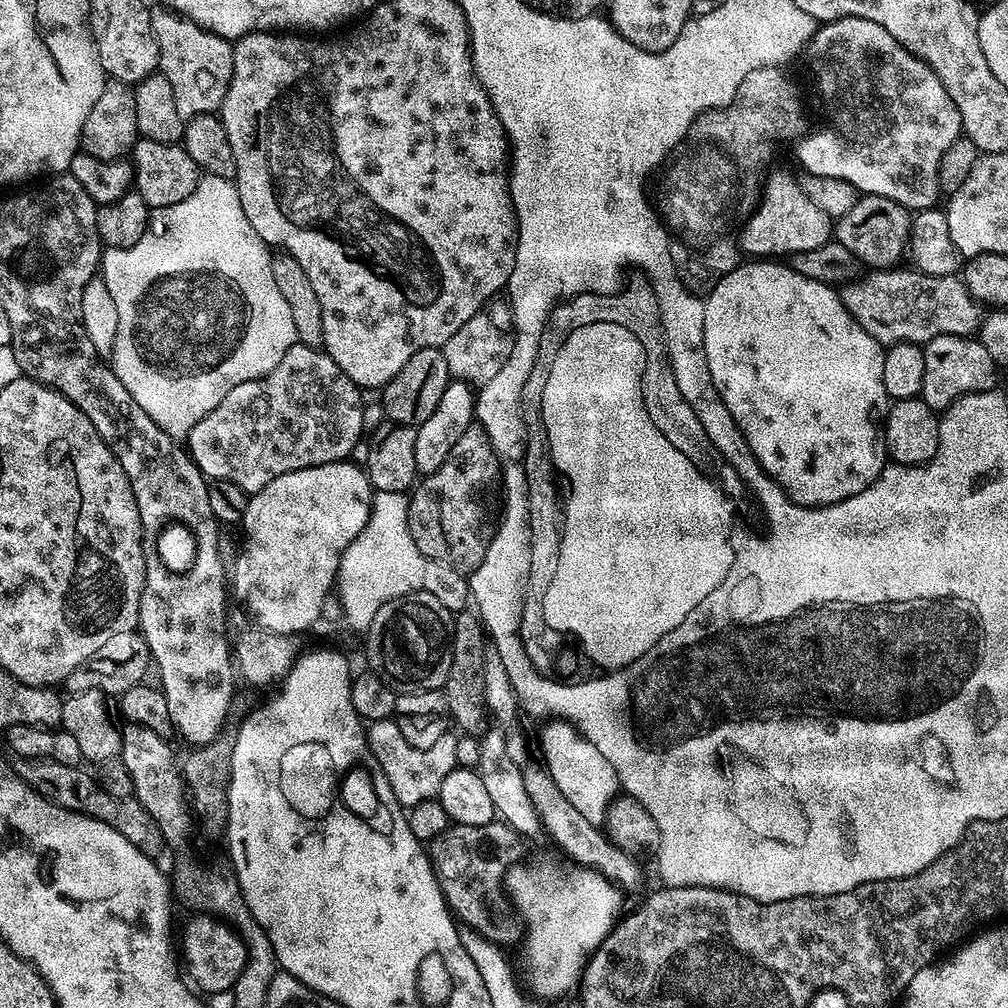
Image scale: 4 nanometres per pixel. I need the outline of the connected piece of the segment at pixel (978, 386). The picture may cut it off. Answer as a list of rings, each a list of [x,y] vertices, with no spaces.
[[[939,336],[931,340],[930,343],[923,345],[923,349],[926,358],[926,371],[922,377],[922,390],[919,399],[924,400],[926,406],[930,406],[933,412],[943,413],[944,409],[951,406],[958,398],[975,392],[990,392],[997,387],[996,372],[998,373],[998,365],[994,362],[994,358],[990,358],[986,346],[982,346],[979,339],[965,336]]]

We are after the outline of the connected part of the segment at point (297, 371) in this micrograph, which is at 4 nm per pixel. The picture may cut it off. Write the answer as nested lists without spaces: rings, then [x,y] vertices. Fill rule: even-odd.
[[[297,342],[294,346],[290,346],[290,350],[286,350],[286,354],[282,354],[282,362],[278,362],[278,366],[274,366],[274,370],[270,370],[270,374],[266,374],[260,380],[247,380],[242,382],[242,386],[234,386],[234,390],[230,390],[230,394],[226,394],[226,398],[222,398],[222,402],[218,402],[218,406],[214,406],[214,410],[210,410],[210,414],[206,414],[206,418],[202,418],[202,422],[198,422],[198,426],[190,429],[186,437],[186,451],[198,466],[201,474],[209,481],[228,481],[234,486],[240,487],[243,492],[251,494],[262,490],[262,486],[266,486],[266,482],[274,482],[274,478],[278,478],[282,474],[290,474],[294,470],[302,470],[310,466],[322,466],[330,462],[348,460],[351,457],[351,452],[356,448],[356,443],[360,440],[360,435],[365,435],[366,432],[363,424],[365,401],[361,389],[357,388],[356,383],[340,369],[338,362],[334,362],[334,358],[330,358],[328,353],[321,349],[311,348]]]

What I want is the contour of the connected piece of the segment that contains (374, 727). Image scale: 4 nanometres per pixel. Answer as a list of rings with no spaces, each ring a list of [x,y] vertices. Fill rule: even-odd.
[[[395,719],[373,720],[367,725],[368,745],[386,778],[390,782],[390,790],[394,790],[394,798],[404,805],[405,809],[412,809],[420,802],[435,800],[440,795],[440,787],[450,774],[458,767],[456,755],[458,754],[457,733],[449,730],[434,742],[434,746],[419,748],[410,746],[406,738],[402,738],[402,730],[398,730]]]

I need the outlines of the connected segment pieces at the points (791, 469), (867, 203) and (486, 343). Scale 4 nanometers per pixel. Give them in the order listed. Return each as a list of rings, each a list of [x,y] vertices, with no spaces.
[[[748,262],[731,268],[723,273],[720,280],[712,288],[708,300],[703,301],[704,313],[704,353],[706,362],[710,362],[710,378],[712,385],[722,394],[722,402],[726,402],[726,410],[734,418],[738,430],[746,438],[754,458],[760,463],[760,469],[788,496],[789,501],[801,504],[805,510],[819,510],[842,502],[846,498],[854,498],[854,494],[862,494],[878,478],[886,463],[886,445],[884,443],[884,422],[888,418],[890,401],[886,394],[886,386],[882,386],[882,362],[885,345],[879,344],[846,310],[840,301],[840,293],[831,284],[823,284],[813,278],[796,273],[784,262]]]
[[[861,195],[846,214],[838,217],[834,224],[834,240],[841,243],[856,257],[861,265],[869,264],[872,270],[893,267],[903,255],[908,232],[912,228],[912,216],[909,209],[890,202],[890,198]]]
[[[493,298],[484,307],[479,308],[462,326],[462,330],[457,330],[452,337],[444,343],[443,353],[446,358],[448,375],[454,380],[465,380],[467,384],[473,386],[483,386],[506,366],[506,358],[514,350],[514,325],[512,322],[512,309],[504,298]]]

